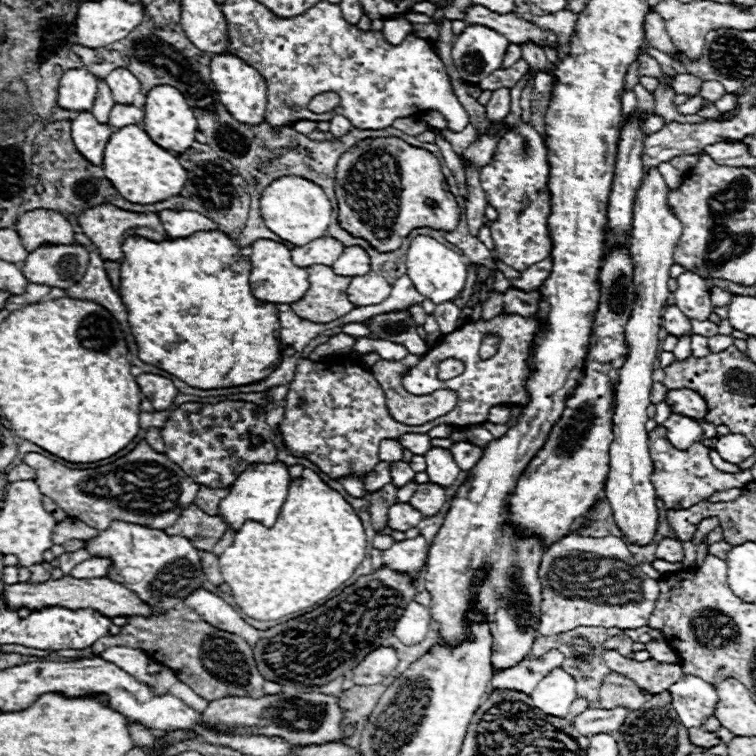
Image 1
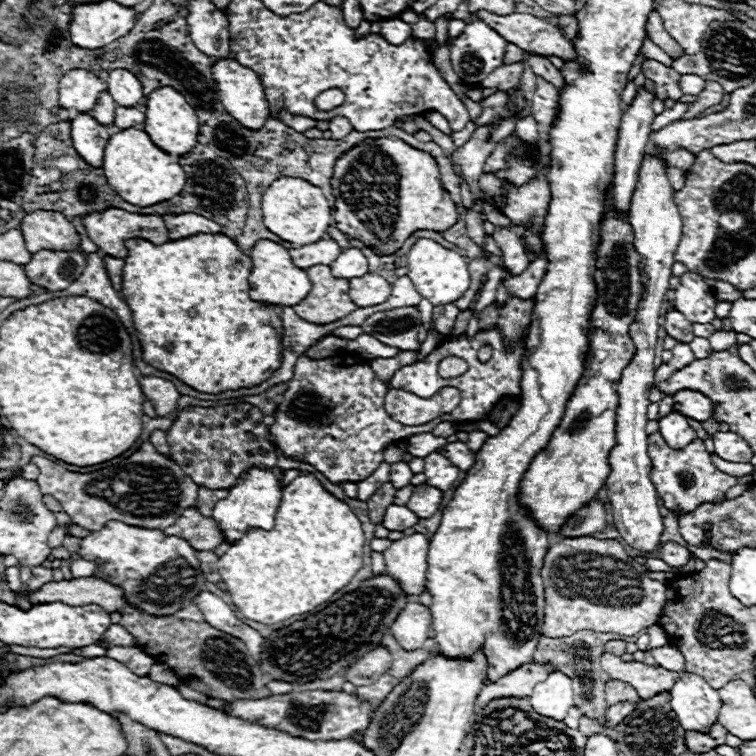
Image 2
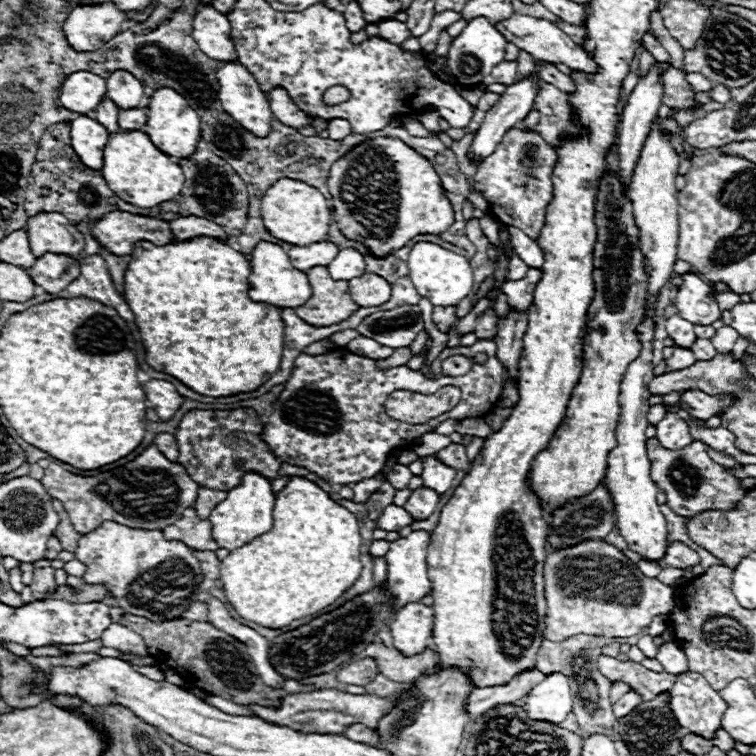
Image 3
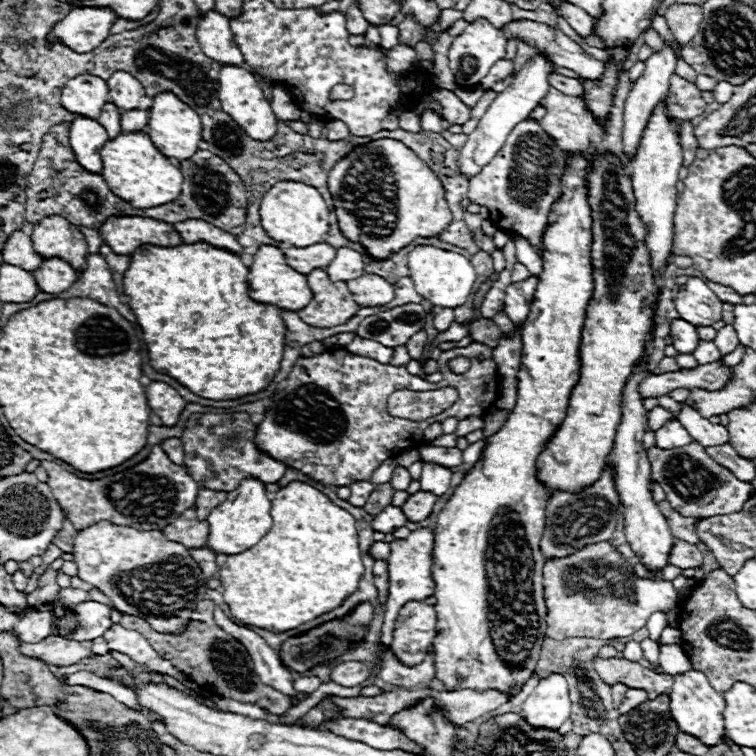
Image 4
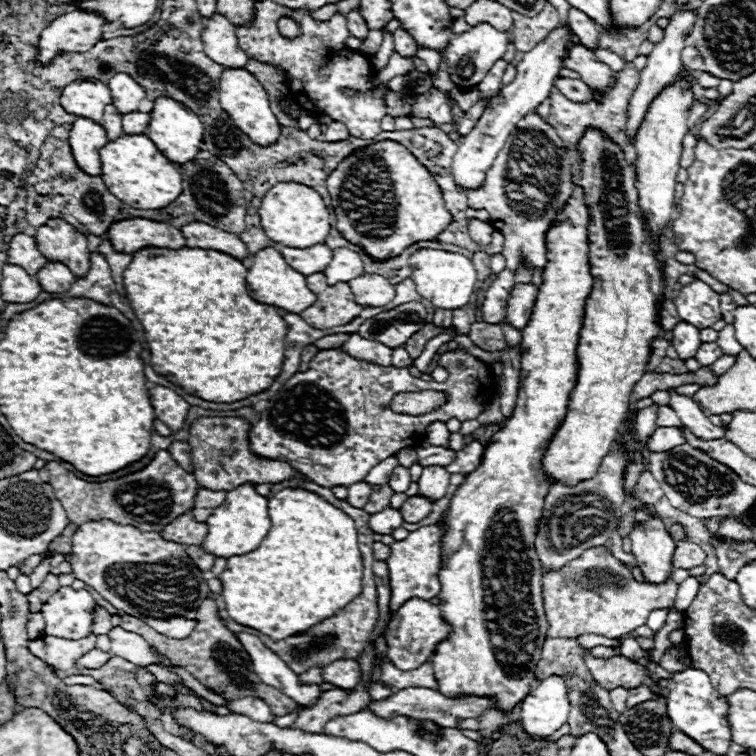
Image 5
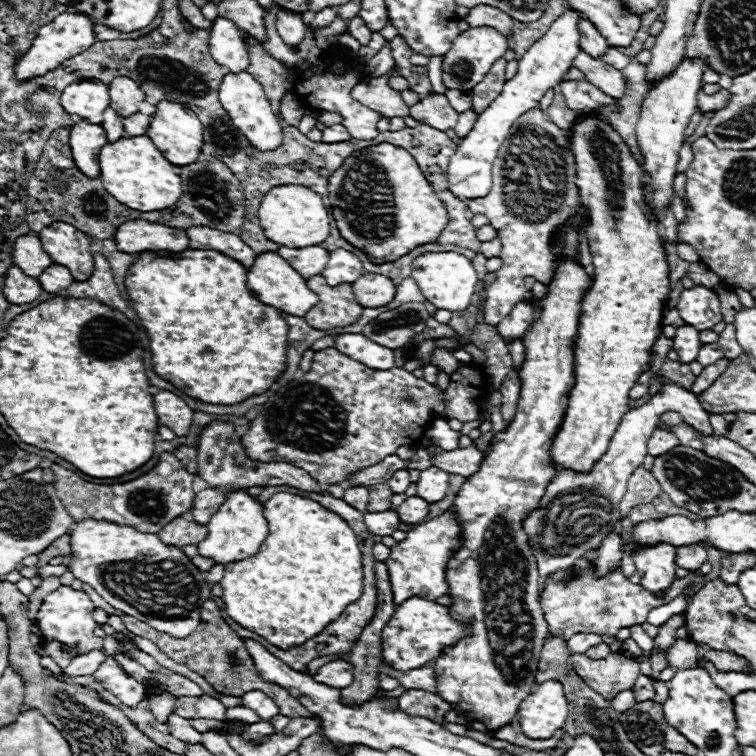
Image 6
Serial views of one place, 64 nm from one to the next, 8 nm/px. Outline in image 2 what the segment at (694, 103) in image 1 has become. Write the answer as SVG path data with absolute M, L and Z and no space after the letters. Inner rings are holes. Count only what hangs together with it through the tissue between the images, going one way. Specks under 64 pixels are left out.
M677 102L671 109L656 115L651 126L652 131L657 131L675 120L680 120L687 112L689 105L689 103Z

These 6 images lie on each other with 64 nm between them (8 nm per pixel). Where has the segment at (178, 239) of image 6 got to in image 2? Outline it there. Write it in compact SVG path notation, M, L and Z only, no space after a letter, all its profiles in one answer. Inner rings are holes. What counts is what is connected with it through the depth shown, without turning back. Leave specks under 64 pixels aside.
M108 208L104 212L92 212L88 216L82 218L82 224L86 226L86 232L90 236L90 240L108 256L114 256L114 258L126 258L128 256L128 250L124 246L126 240L130 238L144 238L148 242L154 242L154 244L164 244L168 242L168 230L164 226L164 220L160 216L144 216L144 214L132 214L132 212L126 212L126 210L120 210L120 208Z

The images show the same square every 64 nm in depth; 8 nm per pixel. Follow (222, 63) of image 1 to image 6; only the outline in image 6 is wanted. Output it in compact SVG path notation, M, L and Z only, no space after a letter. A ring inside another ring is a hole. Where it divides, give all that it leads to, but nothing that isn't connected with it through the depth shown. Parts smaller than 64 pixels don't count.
M238 72L238 74L226 74L226 78L222 80L220 86L220 104L224 106L224 110L228 112L232 124L242 130L242 134L248 138L248 142L256 148L256 150L276 150L278 146L282 146L282 122L278 120L278 116L272 112L270 102L262 90L262 86L254 80L252 74L248 72Z

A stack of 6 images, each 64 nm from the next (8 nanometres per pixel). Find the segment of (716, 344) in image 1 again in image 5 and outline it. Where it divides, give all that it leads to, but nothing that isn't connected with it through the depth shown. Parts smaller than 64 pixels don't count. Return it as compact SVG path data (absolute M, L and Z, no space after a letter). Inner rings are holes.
M728 324L724 330L718 332L716 344L720 346L720 350L722 350L724 354L730 354L730 356L736 356L736 354L742 350L742 346L738 344L738 340L736 340L736 336L734 336L734 326L732 326L732 324Z

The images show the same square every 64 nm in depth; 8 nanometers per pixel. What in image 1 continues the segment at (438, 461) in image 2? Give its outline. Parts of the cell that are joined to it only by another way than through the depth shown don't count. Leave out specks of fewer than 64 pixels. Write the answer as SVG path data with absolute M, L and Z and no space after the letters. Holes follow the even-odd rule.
M432 448L426 452L426 474L432 484L438 484L442 488L448 488L454 484L454 480L460 474L458 464L454 462L450 450L444 448Z

